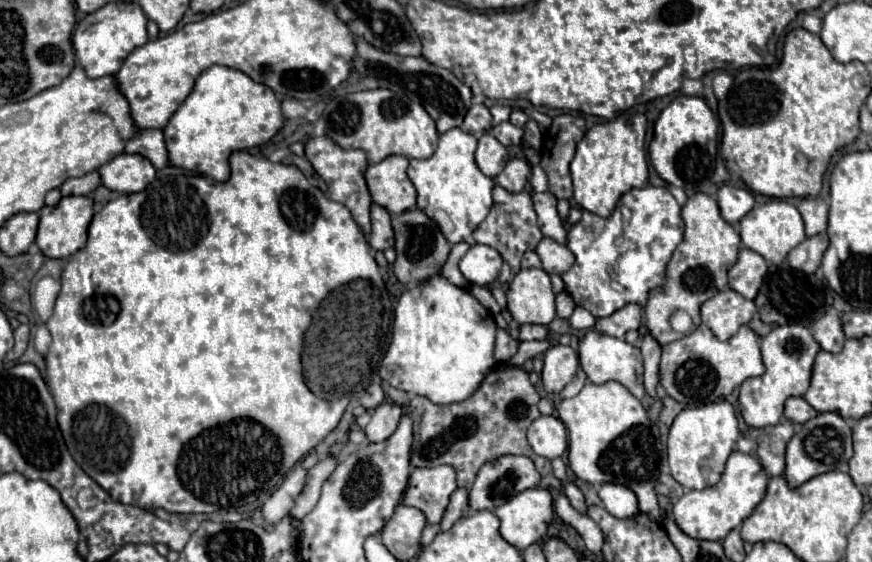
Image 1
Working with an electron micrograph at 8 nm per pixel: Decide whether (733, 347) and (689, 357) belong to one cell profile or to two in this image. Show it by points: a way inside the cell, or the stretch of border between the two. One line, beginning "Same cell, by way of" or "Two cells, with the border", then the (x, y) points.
Same cell, by way of (711, 348)

